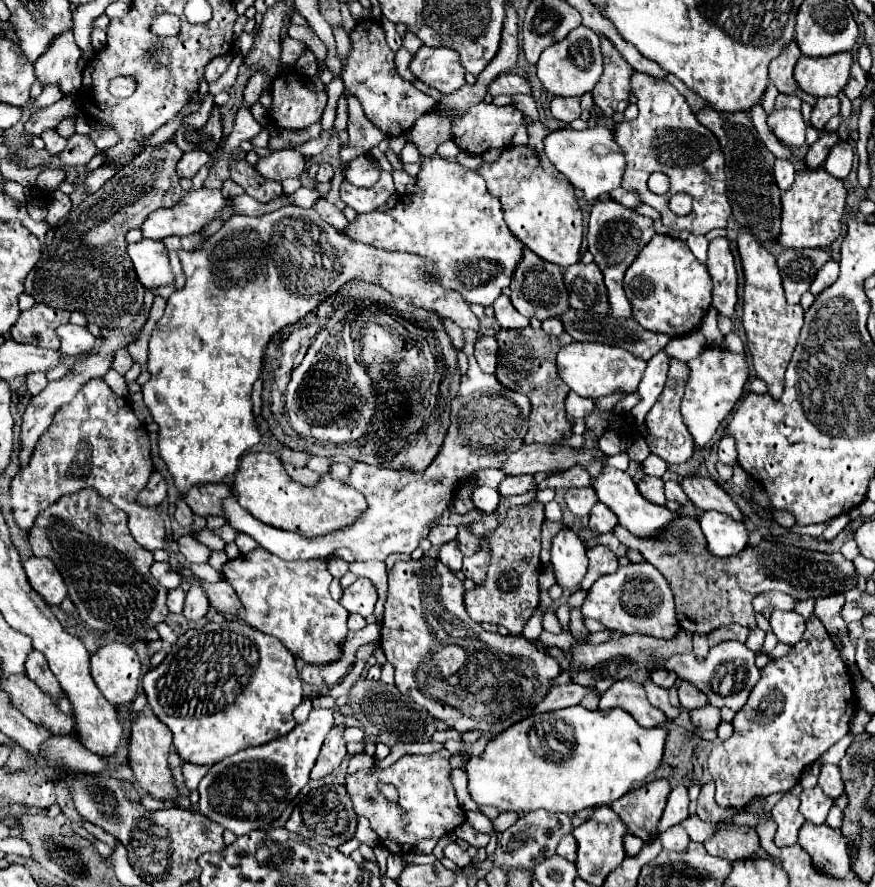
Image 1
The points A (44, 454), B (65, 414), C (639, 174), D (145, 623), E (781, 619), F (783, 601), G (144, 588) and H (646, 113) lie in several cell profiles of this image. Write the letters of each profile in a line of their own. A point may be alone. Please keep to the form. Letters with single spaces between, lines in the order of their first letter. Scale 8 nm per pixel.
A B
C H
D G
E
F

